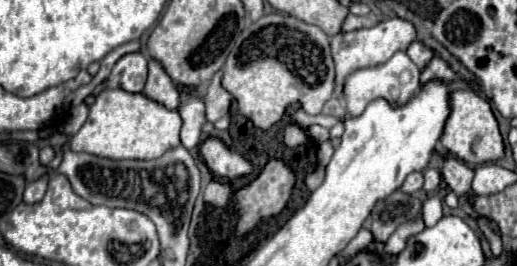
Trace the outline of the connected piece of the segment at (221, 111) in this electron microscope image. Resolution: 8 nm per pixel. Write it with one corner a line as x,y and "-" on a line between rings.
218,72
218,74
212,78
210,90
208,90
208,94
204,96
204,104
206,104
206,120
208,120
208,122
220,120
220,118
226,116
228,110
230,110
232,96
220,86
220,78
222,78
222,72

